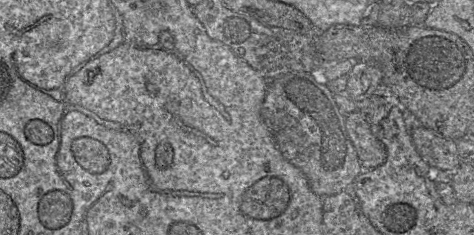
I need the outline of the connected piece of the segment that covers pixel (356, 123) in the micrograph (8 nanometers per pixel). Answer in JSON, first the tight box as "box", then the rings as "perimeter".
{"box":[345,112,386,170],"perimeter":[[[364,112],[346,115],[345,128],[362,170],[373,170],[385,162],[386,149],[372,133]]]}

